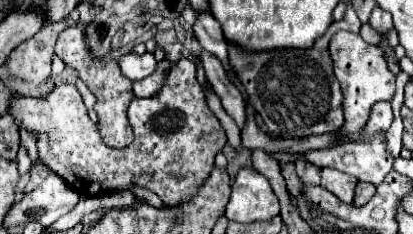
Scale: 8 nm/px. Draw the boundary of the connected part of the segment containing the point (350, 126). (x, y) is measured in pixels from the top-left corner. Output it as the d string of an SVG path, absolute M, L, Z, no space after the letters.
M337 32L331 38L329 54L331 54L331 60L333 60L333 68L335 68L335 78L339 80L341 88L343 88L343 96L345 96L345 100L343 100L345 122L339 128L339 134L341 136L351 136L351 134L365 128L367 118L369 118L369 110L375 102L393 98L393 94L395 94L395 74L387 68L385 54L381 52L379 46L371 46L361 36L351 34L351 32Z

